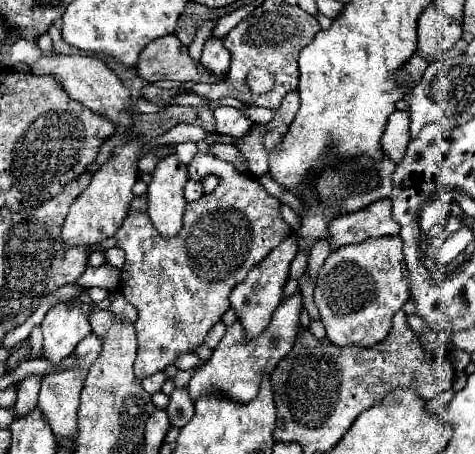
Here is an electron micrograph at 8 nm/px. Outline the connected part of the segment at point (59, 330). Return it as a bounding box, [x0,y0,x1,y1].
[42,303,96,369]

